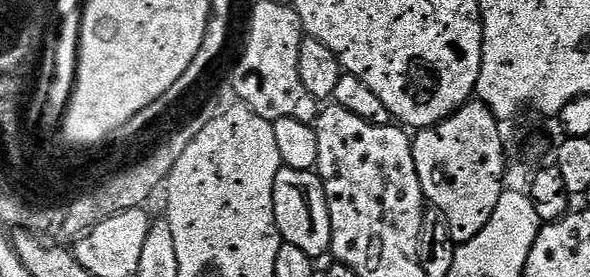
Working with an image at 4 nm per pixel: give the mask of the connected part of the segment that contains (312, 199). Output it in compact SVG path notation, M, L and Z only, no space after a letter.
M281 166L274 181L274 217L280 230L281 240L290 245L298 245L313 261L320 261L332 250L332 222L328 198L324 192L324 182L315 170L303 171Z

